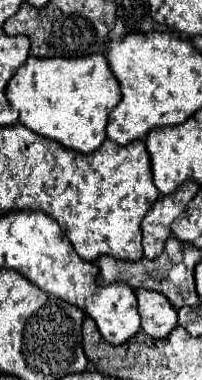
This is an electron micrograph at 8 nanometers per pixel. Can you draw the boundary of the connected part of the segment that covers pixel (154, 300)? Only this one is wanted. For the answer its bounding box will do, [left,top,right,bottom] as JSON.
[136,291,176,339]

